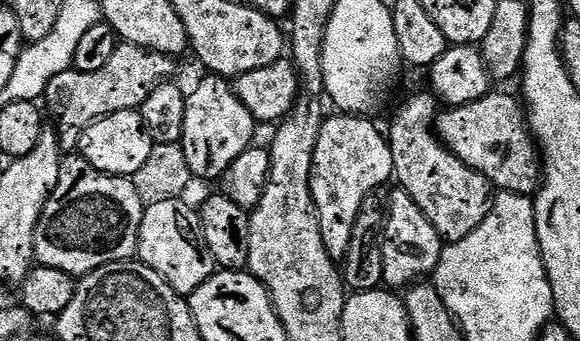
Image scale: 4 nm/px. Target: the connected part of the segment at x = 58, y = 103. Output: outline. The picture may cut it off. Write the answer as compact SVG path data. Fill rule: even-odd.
M120 42L113 57L109 57L109 62L93 73L74 69L57 73L57 77L53 77L53 81L49 81L47 86L45 111L50 122L51 119L55 122L54 134L57 136L60 152L74 152L79 145L79 134L90 123L113 113L139 111L143 102L159 84L166 83L172 78L175 63L176 60L170 55L162 55L132 43Z

